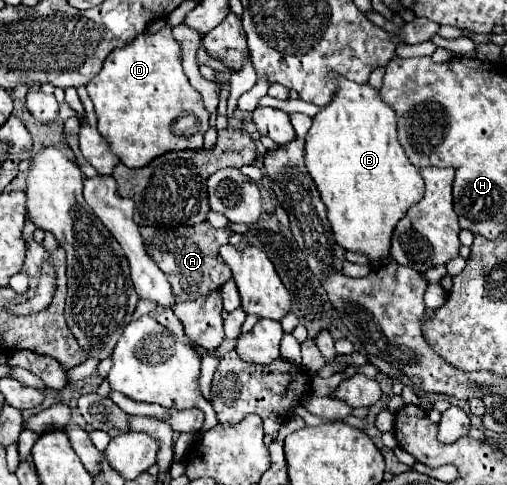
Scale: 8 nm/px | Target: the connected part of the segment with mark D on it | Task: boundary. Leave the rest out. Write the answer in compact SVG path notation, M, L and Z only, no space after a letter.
M168 27L158 33L142 33L130 45L112 51L106 57L102 71L86 85L86 91L94 103L100 135L126 167L140 169L168 151L202 149L210 113L202 105L202 95L190 85L186 73L182 71L180 45L172 39Z

